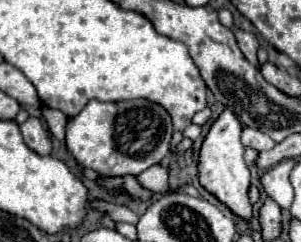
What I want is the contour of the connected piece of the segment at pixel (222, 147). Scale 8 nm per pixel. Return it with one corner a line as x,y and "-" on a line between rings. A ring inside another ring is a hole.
225,109
215,123
211,125
201,151
199,151
199,183
213,193
221,203
225,203
235,215
243,217
245,221
251,217
251,203
247,197
249,191
249,167
243,159
245,147
241,143
241,121
235,117
235,113
231,109

